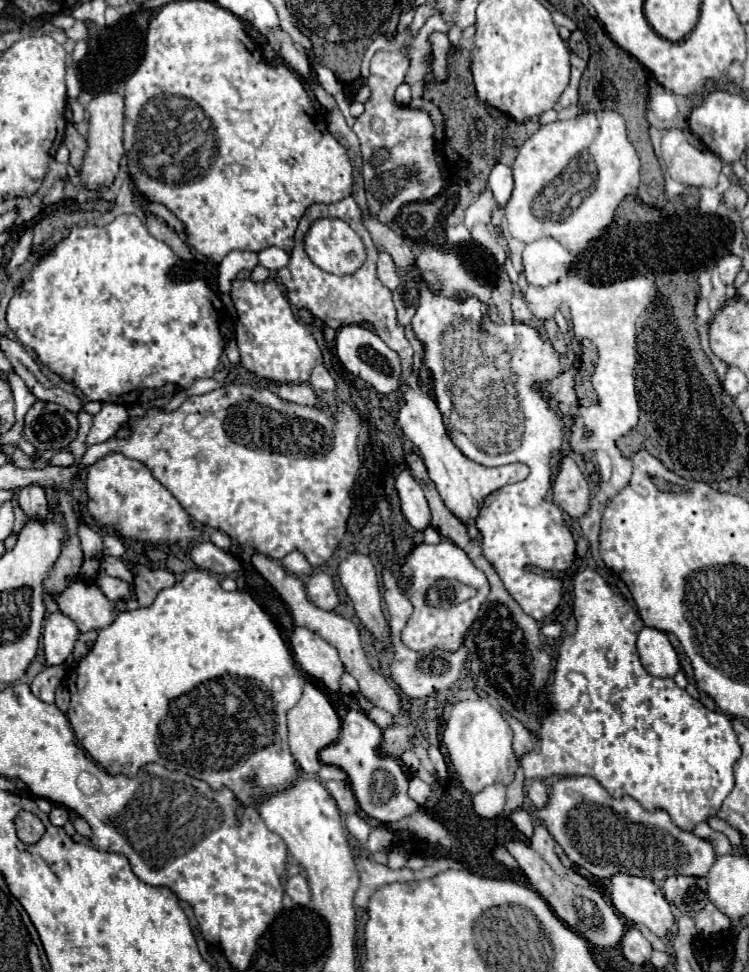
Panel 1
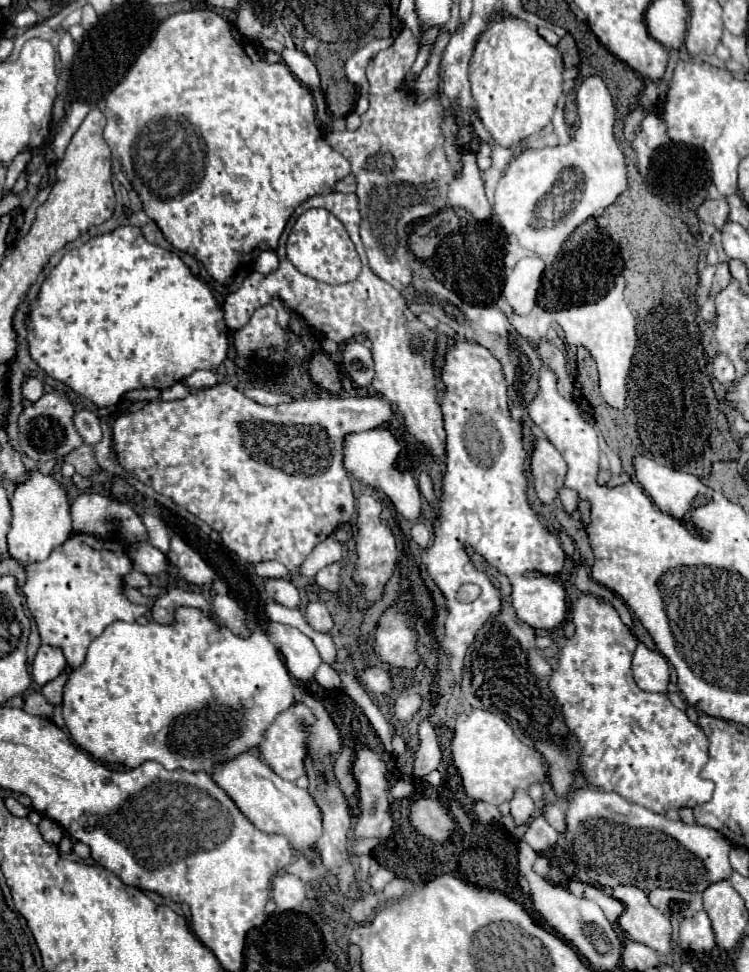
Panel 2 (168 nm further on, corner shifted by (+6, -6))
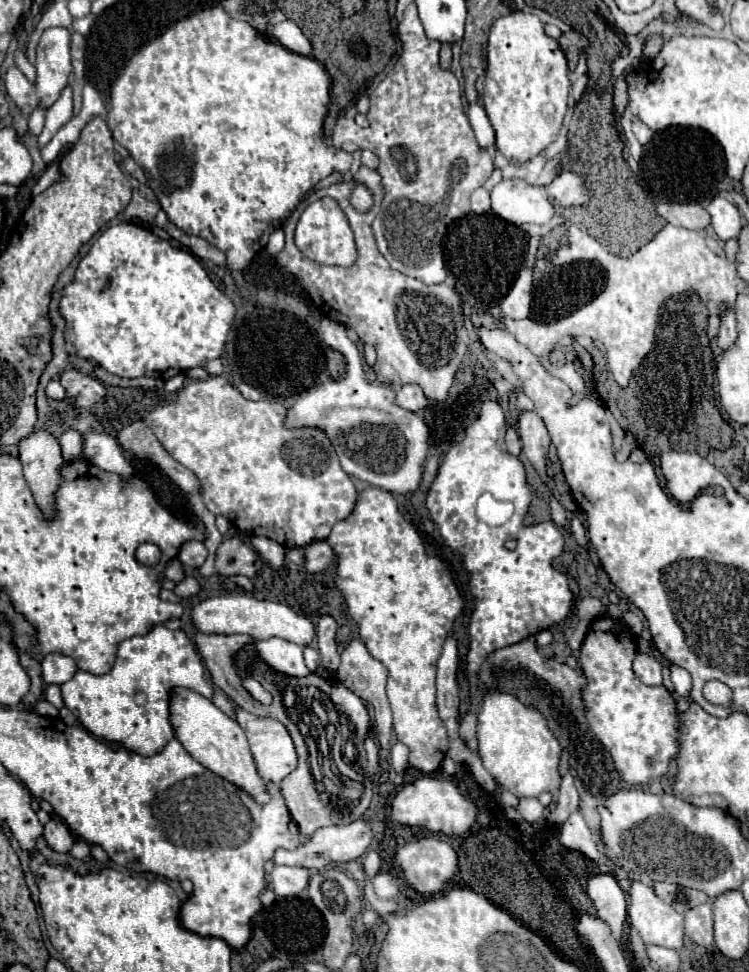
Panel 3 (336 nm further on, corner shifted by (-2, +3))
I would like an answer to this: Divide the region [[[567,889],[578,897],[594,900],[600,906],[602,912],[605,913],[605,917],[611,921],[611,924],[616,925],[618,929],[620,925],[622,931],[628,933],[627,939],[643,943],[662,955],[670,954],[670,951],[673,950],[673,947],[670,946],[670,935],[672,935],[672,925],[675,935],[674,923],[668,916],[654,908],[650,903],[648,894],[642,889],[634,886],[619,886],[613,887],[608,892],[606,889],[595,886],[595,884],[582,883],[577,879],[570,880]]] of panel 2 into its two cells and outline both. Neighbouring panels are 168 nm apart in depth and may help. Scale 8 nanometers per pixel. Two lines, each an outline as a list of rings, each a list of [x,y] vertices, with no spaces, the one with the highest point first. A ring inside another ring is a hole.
[[[577,879],[570,880],[567,889],[578,897],[594,900],[605,913],[605,917],[611,921],[611,924],[616,925],[622,914],[623,906],[621,901],[611,896],[606,889],[595,886],[595,884],[582,883]]]
[[[634,886],[613,887],[609,893],[622,903],[623,910],[616,922],[616,927],[619,929],[620,925],[622,931],[628,933],[627,939],[643,943],[662,955],[670,954],[670,951],[673,950],[673,947],[670,946],[670,935],[672,935],[672,925],[674,926],[675,935],[675,925],[668,916],[663,915],[662,912],[654,908],[650,903],[648,894]]]

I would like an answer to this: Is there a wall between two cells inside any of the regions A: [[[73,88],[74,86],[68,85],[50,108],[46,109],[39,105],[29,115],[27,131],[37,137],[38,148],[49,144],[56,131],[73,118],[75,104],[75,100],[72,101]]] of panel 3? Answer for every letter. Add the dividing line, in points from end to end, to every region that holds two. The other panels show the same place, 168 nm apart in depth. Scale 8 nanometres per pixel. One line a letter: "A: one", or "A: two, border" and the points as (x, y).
A: two, border (47, 109), (43, 128), (38, 136)

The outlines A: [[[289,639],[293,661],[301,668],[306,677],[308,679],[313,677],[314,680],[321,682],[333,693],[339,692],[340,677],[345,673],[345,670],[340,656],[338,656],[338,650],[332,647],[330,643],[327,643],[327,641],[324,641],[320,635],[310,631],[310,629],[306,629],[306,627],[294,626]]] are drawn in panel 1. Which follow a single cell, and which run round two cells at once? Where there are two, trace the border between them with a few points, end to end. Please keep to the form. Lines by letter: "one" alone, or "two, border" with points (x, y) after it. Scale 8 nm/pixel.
A: one

